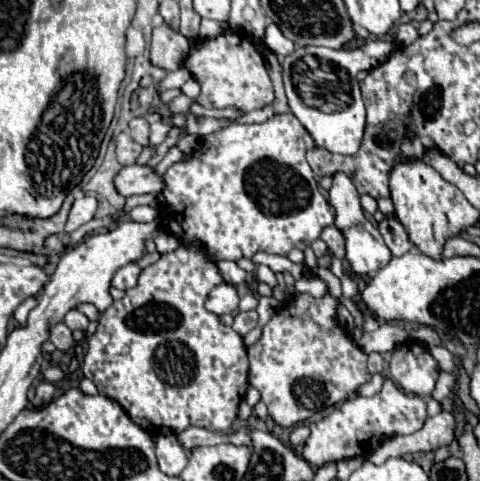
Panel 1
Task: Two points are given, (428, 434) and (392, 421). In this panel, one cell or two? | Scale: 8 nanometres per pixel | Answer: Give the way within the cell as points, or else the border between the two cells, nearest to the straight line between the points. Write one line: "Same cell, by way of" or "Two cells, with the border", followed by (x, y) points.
Two cells, with the border (367, 458), (370, 452), (374, 452), (388, 438), (405, 436), (420, 430), (427, 417)

